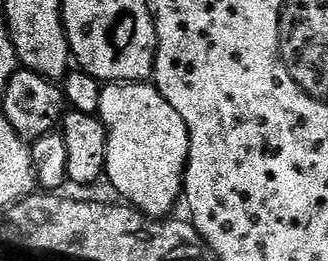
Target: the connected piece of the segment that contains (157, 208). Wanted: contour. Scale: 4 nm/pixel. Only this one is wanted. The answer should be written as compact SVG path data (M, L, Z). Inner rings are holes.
M108 83L103 88L101 94L101 102L99 103L99 111L97 113L100 120L107 127L107 167L105 169L106 183L111 183L117 191L120 192L122 199L126 201L130 207L136 212L142 212L144 216L150 218L167 218L172 215L171 212L175 208L175 203L180 203L183 196L183 175L187 172L187 155L189 154L189 130L185 126L185 118L181 118L181 114L177 114L177 110L173 110L173 106L169 106L169 102L165 102L165 98L159 93L154 83Z

